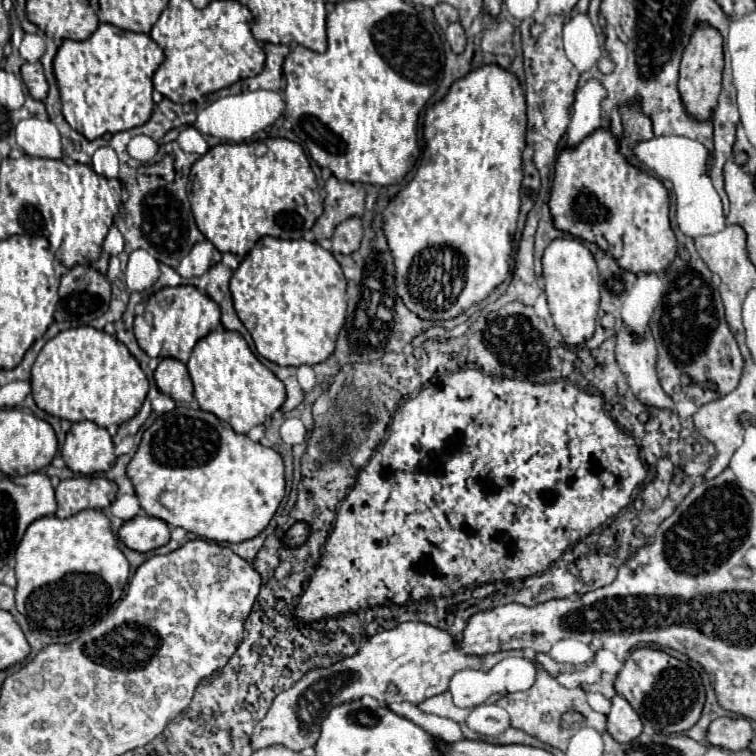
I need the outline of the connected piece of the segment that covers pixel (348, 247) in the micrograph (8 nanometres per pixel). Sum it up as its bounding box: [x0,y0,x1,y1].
[333,216,363,254]

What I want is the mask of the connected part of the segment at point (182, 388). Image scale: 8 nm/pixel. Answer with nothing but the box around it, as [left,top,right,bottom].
[155,358,193,402]

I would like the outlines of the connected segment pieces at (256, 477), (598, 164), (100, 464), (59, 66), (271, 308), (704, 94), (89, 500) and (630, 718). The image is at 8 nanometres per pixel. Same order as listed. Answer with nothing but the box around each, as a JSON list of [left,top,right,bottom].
[[127,404,285,542],[549,128,677,274],[61,420,117,474],[53,24,163,140],[231,236,345,366],[679,26,723,122],[55,476,117,518],[607,694,643,742]]

